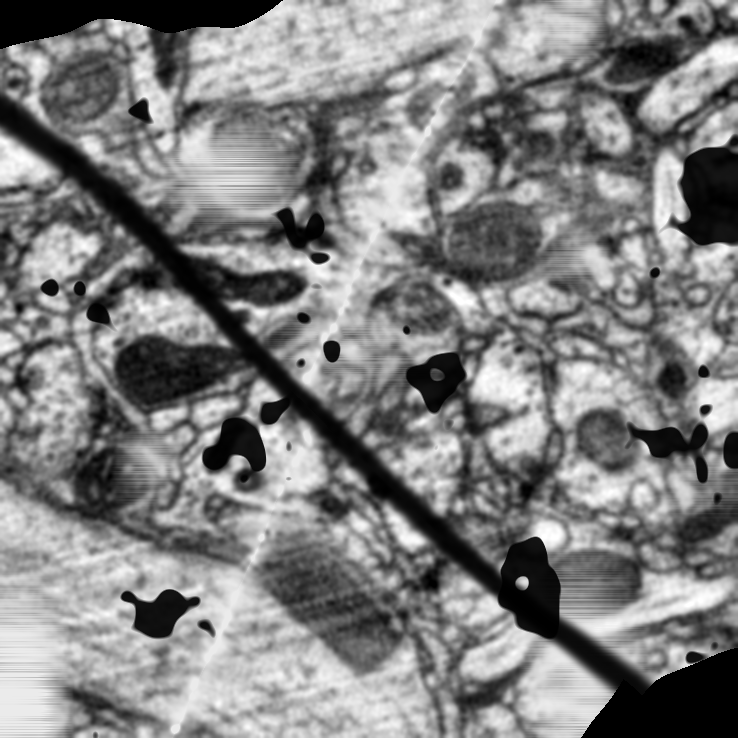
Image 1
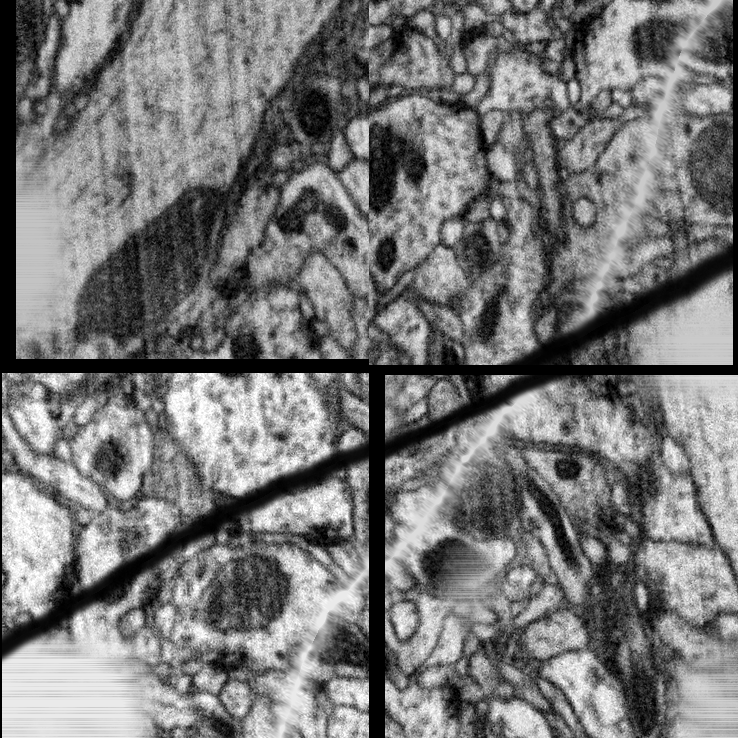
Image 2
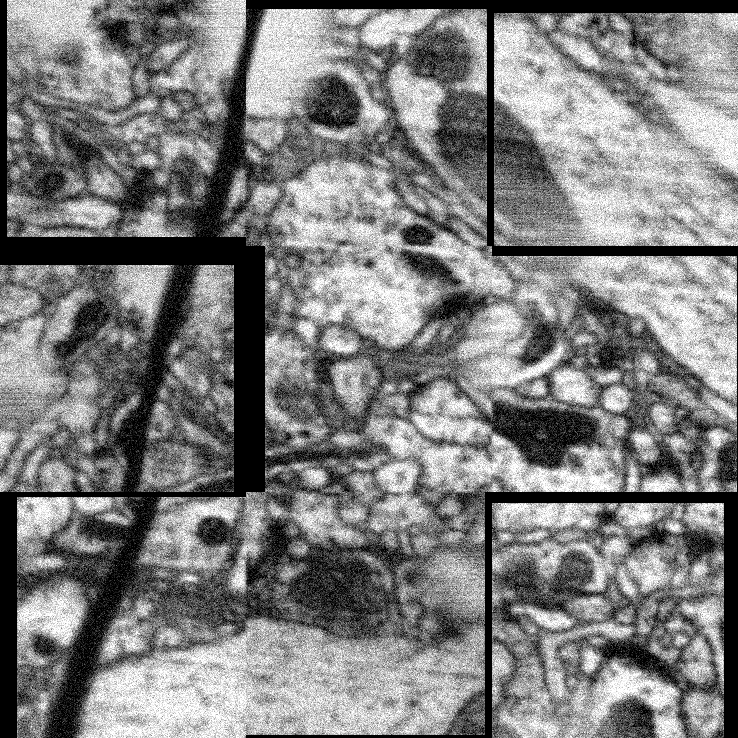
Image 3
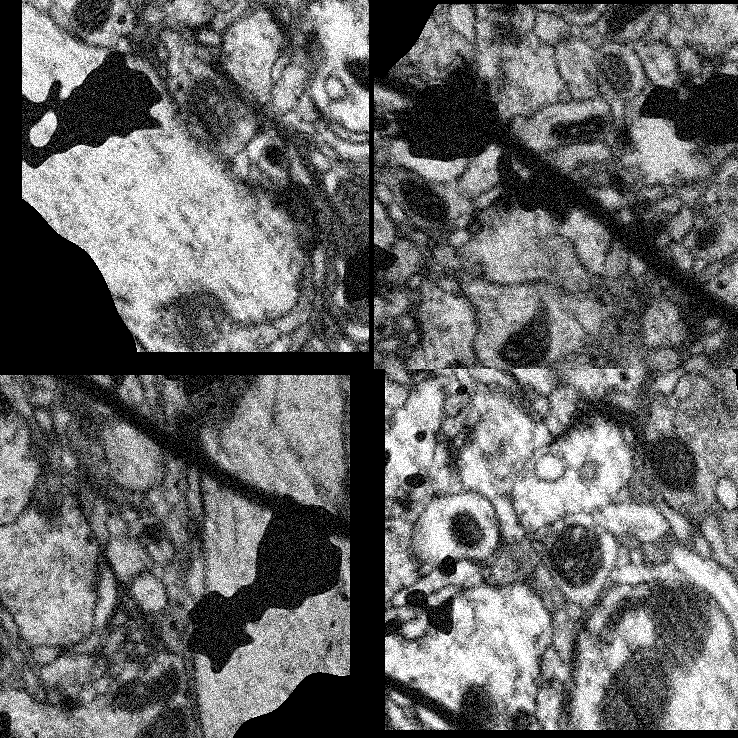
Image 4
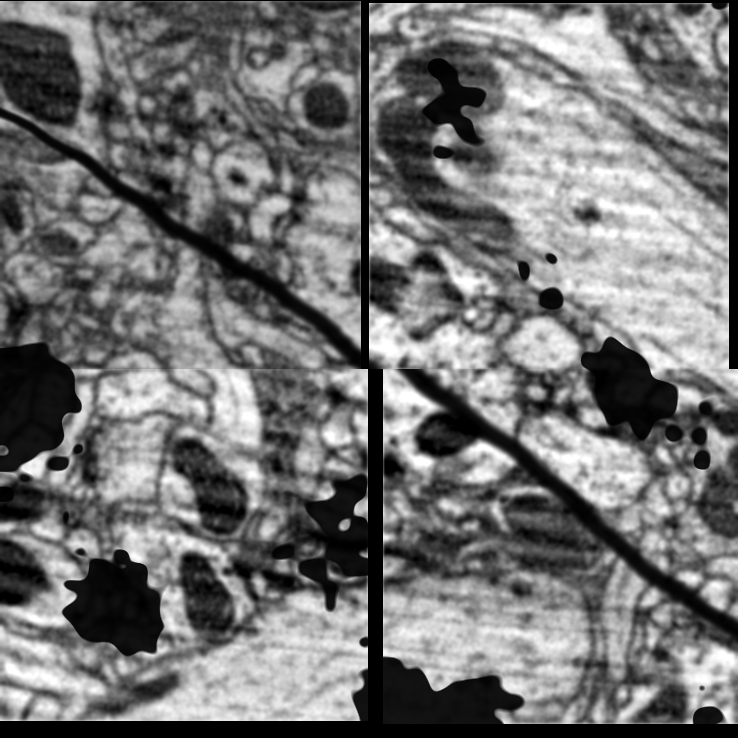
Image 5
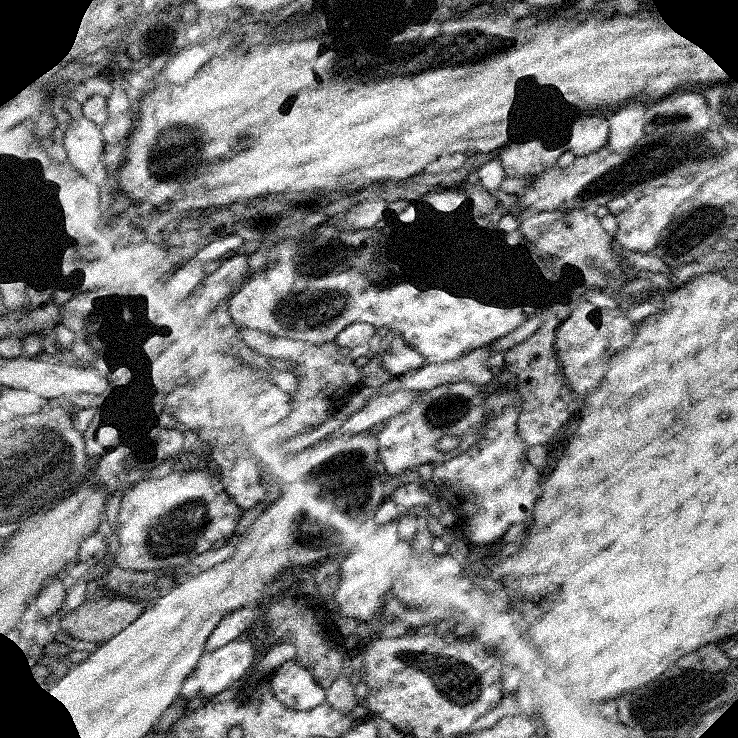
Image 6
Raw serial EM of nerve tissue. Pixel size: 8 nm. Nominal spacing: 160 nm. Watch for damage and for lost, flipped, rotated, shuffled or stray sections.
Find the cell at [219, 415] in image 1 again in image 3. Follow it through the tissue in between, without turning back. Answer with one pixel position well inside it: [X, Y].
[569, 384]

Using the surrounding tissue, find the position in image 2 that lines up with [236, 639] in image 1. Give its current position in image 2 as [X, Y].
[117, 183]

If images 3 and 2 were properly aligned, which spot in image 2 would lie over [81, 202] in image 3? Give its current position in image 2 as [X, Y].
[256, 713]

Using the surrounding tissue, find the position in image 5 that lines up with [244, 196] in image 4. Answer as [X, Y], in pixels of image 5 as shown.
[463, 608]

